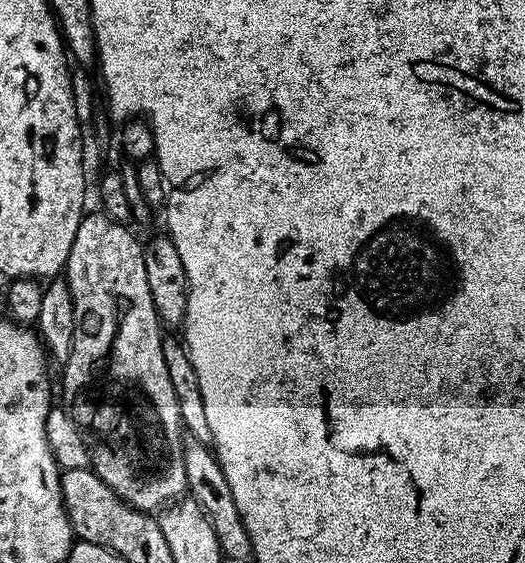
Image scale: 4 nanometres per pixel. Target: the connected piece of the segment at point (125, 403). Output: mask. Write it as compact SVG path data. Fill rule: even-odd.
M102 211L88 212L81 219L77 227L77 235L73 239L73 247L69 251L65 280L73 301L73 343L69 351L69 359L62 366L63 373L63 401L64 406L71 405L69 417L71 421L85 434L91 436L89 440L90 468L96 477L99 477L113 490L122 490L122 485L139 485L143 493L171 493L175 489L175 481L179 483L187 480L185 457L179 454L179 433L184 432L181 411L177 407L177 397L173 395L173 385L169 383L169 373L165 371L165 357L163 355L164 336L159 335L161 322L155 314L153 295L149 295L149 283L145 279L144 246L127 230L128 226L122 221L114 221Z

